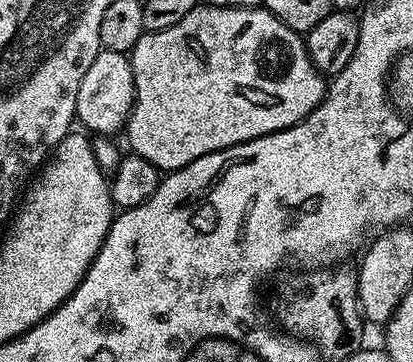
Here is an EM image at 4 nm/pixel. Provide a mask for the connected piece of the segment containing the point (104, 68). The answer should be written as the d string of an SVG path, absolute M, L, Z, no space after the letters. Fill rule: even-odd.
M102 49L96 59L92 59L92 67L88 67L88 72L84 74L80 91L76 91L74 116L77 124L94 135L118 135L118 132L121 134L126 129L126 120L133 106L134 72L129 56L120 51Z

